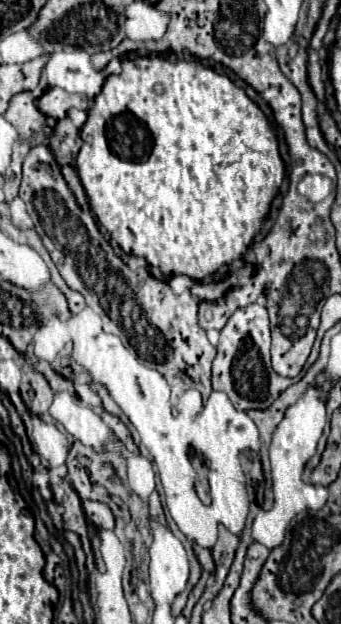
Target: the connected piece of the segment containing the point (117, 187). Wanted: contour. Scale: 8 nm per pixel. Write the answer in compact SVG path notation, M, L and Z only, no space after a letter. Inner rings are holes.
M135 56L135 58L123 58L123 60L121 60L121 74L111 74L111 76L105 80L101 92L99 92L99 94L95 96L95 100L93 100L93 106L87 110L87 122L85 122L83 128L81 128L81 148L79 148L79 154L77 154L77 158L75 158L75 168L77 168L77 172L79 172L79 178L81 178L81 182L83 182L83 188L85 188L85 192L87 192L89 204L91 204L91 210L95 212L99 224L105 226L105 228L111 232L111 238L113 238L127 254L135 254L135 256L145 258L145 260L149 262L149 266L159 268L163 274L185 274L185 276L189 276L189 278L193 278L193 280L203 280L205 276L209 276L209 274L213 274L217 268L221 268L223 264L229 264L229 262L241 258L241 256L247 252L247 246L251 244L251 240L255 238L255 234L261 230L261 222L263 222L265 214L269 212L269 206L271 206L271 202L273 202L273 198L275 198L275 194L277 194L277 190L279 190L279 184L281 184L281 180L283 180L283 176L285 176L284 163L283 160L281 160L281 156L279 156L277 138L275 138L275 134L273 134L273 130L271 130L271 126L269 126L265 114L263 114L263 112L259 110L259 106L245 94L245 90L239 88L239 86L235 86L227 76L217 74L213 68L207 68L207 66L203 66L203 64L197 62L197 60L177 60L177 62L171 62L171 60L165 58L165 56ZM155 88L163 88L163 92L157 94Z

